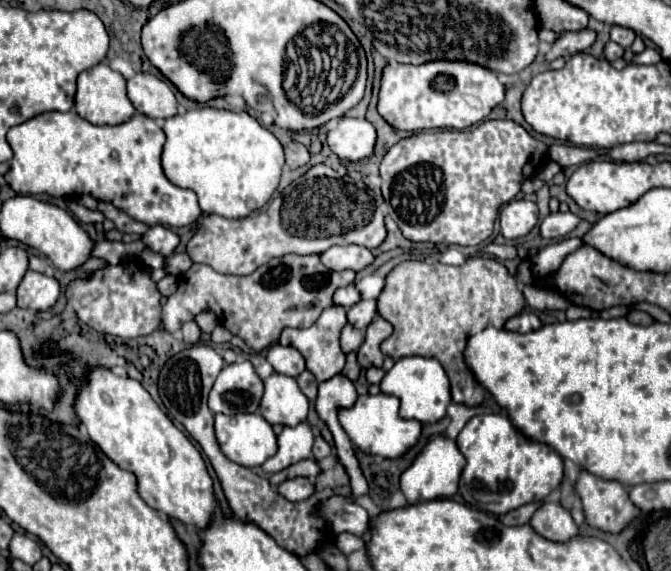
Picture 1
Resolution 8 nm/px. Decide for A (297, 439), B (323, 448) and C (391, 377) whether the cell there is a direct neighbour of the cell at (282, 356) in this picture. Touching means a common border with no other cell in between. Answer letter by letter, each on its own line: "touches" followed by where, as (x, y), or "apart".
A: apart
B: apart
C: apart

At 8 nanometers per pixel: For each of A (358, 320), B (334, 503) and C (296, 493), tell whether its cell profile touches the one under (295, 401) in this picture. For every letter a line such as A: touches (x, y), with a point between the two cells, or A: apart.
A: apart
B: apart
C: apart

